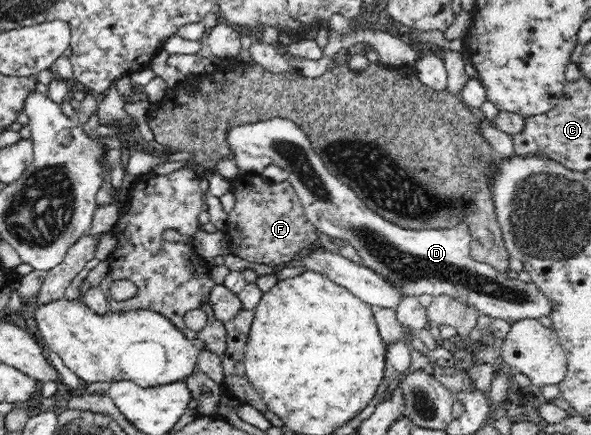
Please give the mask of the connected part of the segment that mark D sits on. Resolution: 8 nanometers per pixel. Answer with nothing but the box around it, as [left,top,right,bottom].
[227,118,554,325]

